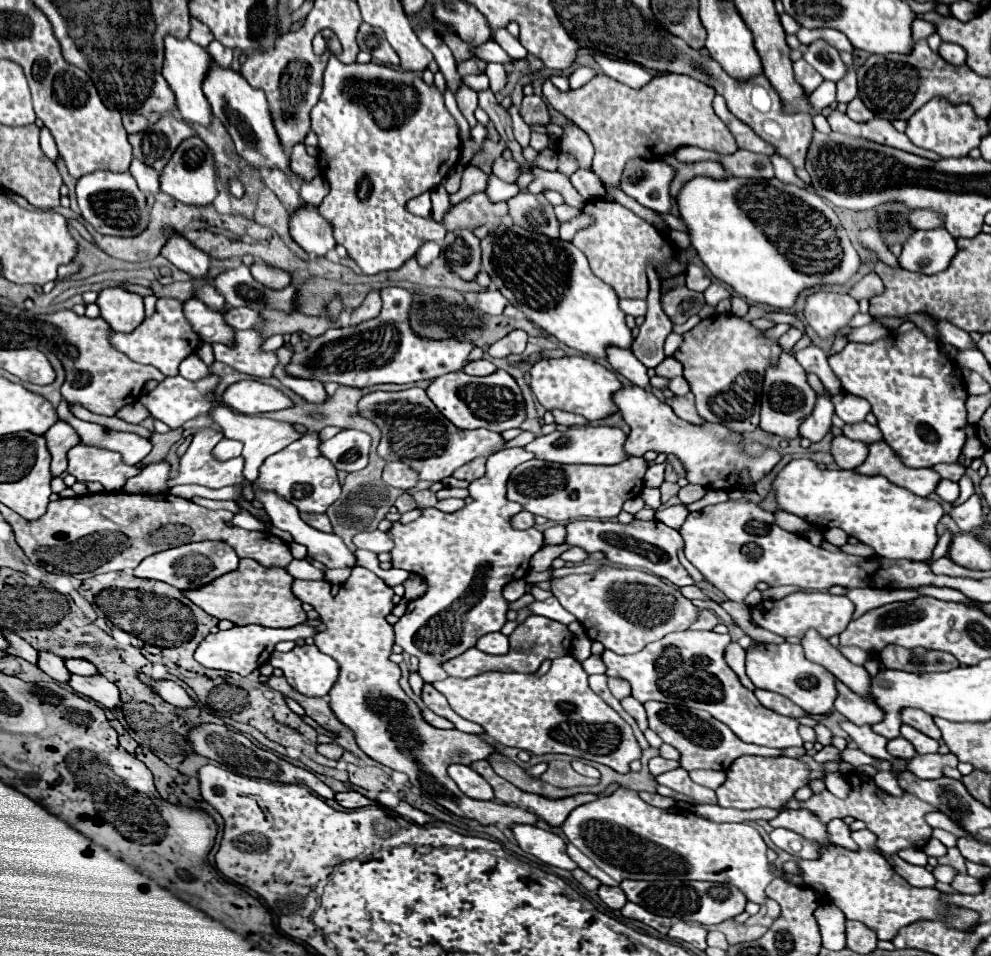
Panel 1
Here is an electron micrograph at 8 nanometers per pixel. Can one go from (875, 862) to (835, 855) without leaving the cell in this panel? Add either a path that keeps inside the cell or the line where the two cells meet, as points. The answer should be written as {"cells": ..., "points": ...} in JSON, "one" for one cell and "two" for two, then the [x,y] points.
{"cells":"one","points":[[873,860]]}

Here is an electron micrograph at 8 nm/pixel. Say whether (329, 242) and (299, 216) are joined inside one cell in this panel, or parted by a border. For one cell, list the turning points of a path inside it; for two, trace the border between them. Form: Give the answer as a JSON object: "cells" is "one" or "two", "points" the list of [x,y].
{"cells":"one","points":[[316,229]]}

